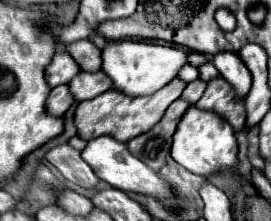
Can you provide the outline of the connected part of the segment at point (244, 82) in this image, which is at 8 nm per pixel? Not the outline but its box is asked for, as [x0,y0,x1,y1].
[213,51,251,99]

